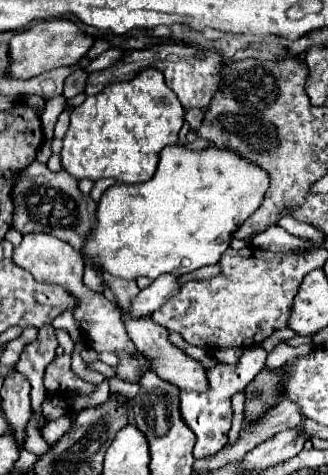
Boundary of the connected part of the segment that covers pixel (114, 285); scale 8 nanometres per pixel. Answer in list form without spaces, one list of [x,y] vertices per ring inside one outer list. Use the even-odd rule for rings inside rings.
[[[103,274],[103,276],[105,276],[105,284],[109,286],[109,290],[115,292],[121,308],[129,306],[129,298],[135,298],[139,294],[139,288],[137,288],[135,282],[125,282],[125,280],[119,280],[119,278],[109,278],[109,274]]]

